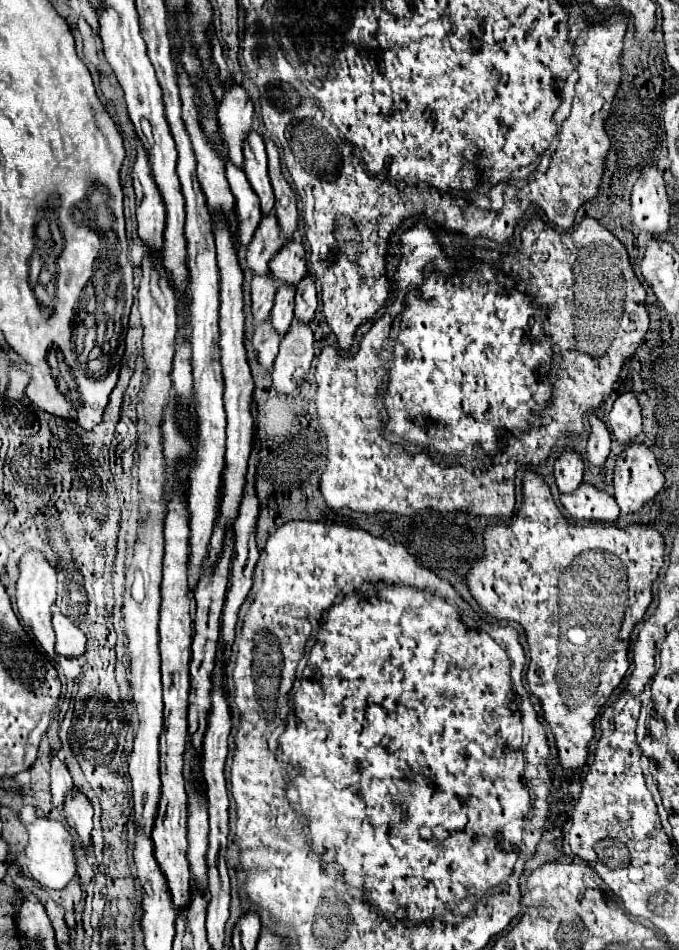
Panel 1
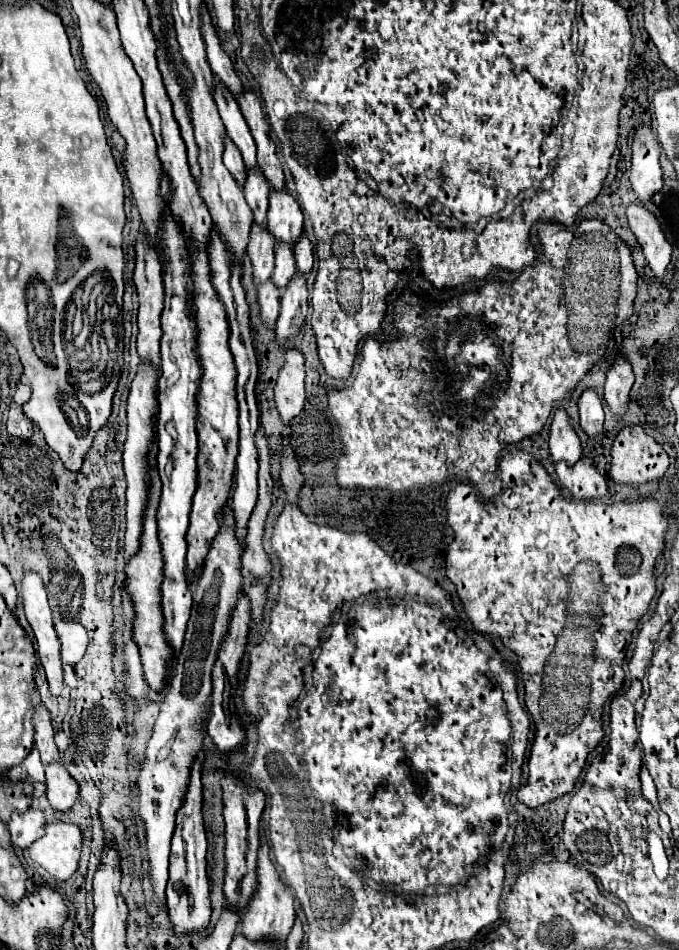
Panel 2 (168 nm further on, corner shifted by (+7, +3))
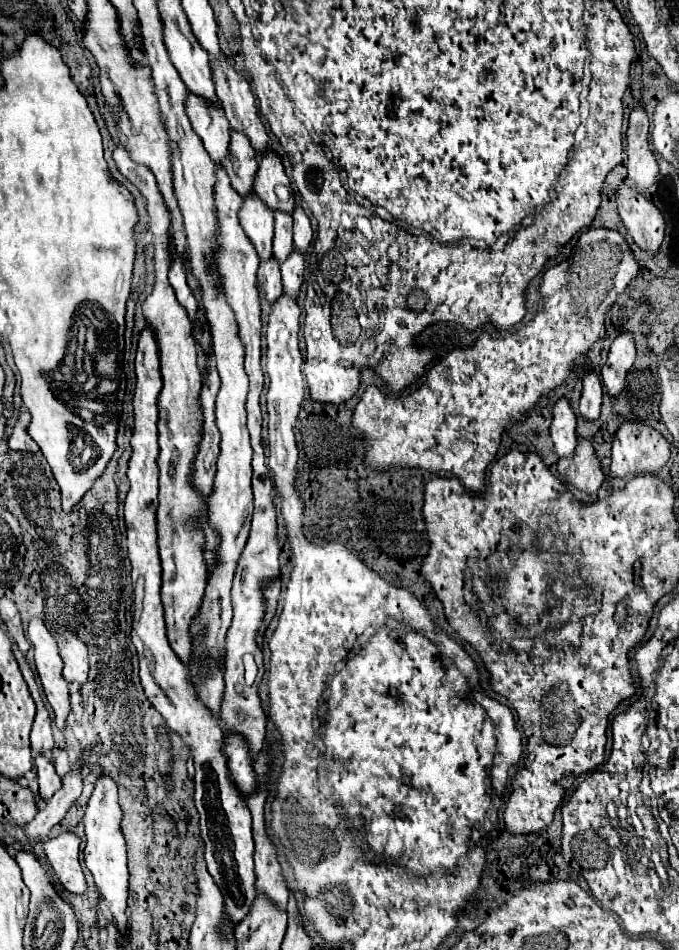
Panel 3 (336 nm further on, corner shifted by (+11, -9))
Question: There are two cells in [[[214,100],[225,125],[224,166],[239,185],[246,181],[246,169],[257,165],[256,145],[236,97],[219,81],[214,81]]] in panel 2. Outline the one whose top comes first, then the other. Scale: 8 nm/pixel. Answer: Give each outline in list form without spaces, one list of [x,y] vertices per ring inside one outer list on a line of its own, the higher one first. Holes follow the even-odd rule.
[[[214,81],[214,100],[228,138],[237,145],[247,168],[257,165],[256,145],[236,97],[219,81]]]
[[[224,133],[224,150],[222,155],[224,166],[234,176],[239,185],[244,185],[246,181],[246,164],[237,145]]]

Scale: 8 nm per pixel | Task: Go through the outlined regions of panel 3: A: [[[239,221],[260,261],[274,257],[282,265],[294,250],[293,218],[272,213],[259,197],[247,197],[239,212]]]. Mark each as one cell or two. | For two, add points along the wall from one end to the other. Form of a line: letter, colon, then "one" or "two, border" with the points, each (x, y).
A: two, border (274, 213), (271, 240), (272, 256)

